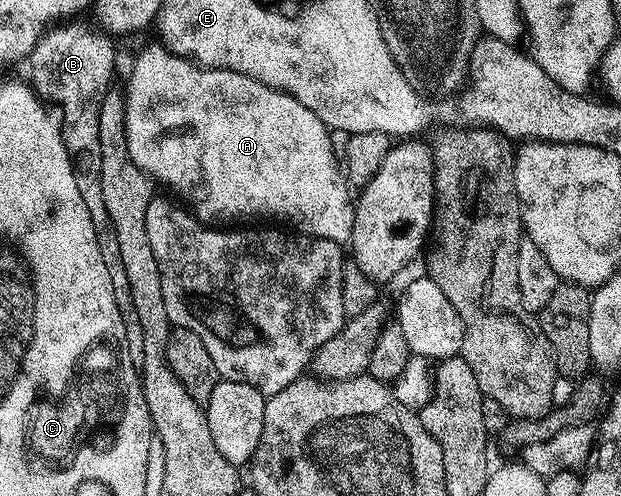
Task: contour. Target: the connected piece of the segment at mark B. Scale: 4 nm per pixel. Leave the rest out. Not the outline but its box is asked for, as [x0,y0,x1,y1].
[29,22,143,354]

